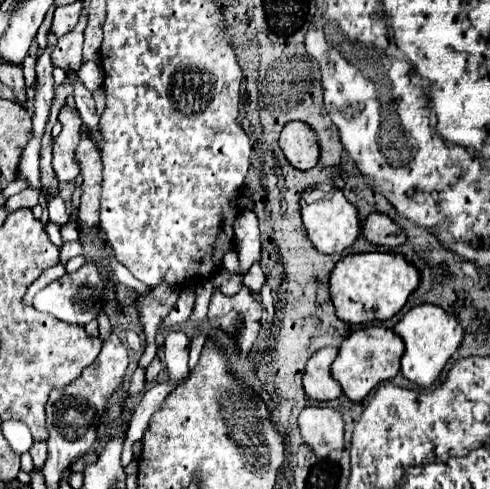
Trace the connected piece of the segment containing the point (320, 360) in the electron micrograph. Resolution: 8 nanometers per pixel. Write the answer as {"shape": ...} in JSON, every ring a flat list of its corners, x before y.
{"shape":[[325,346,309,358,303,376,303,386,309,398,317,402,327,402,327,400,337,400,343,394,343,388,331,376,331,364,335,358,337,358,335,346]]}

